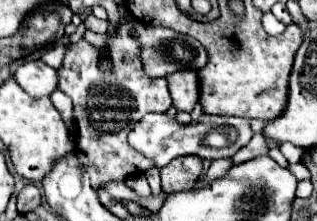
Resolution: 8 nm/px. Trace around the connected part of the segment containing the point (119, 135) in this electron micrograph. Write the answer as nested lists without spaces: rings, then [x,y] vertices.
[[[129,17],[127,23],[111,35],[109,57],[115,63],[113,73],[99,71],[99,51],[85,39],[75,45],[67,45],[65,59],[57,69],[57,87],[73,101],[73,117],[77,127],[77,157],[89,173],[93,189],[99,189],[107,181],[123,181],[127,179],[127,175],[141,173],[153,165],[153,161],[137,153],[127,143],[127,131],[147,113],[163,113],[171,107],[167,81],[161,77],[153,79],[141,73],[141,47],[131,37],[133,25],[135,21]]]

